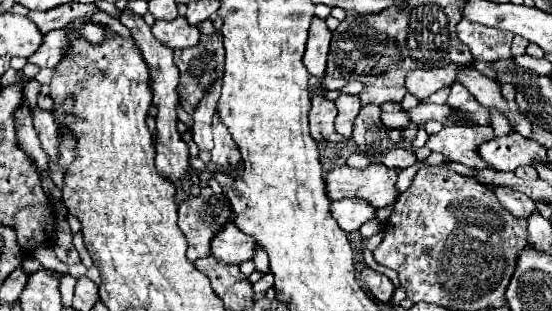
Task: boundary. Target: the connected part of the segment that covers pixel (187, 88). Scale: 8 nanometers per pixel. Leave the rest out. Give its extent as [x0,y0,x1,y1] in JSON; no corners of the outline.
[175,33,223,115]

